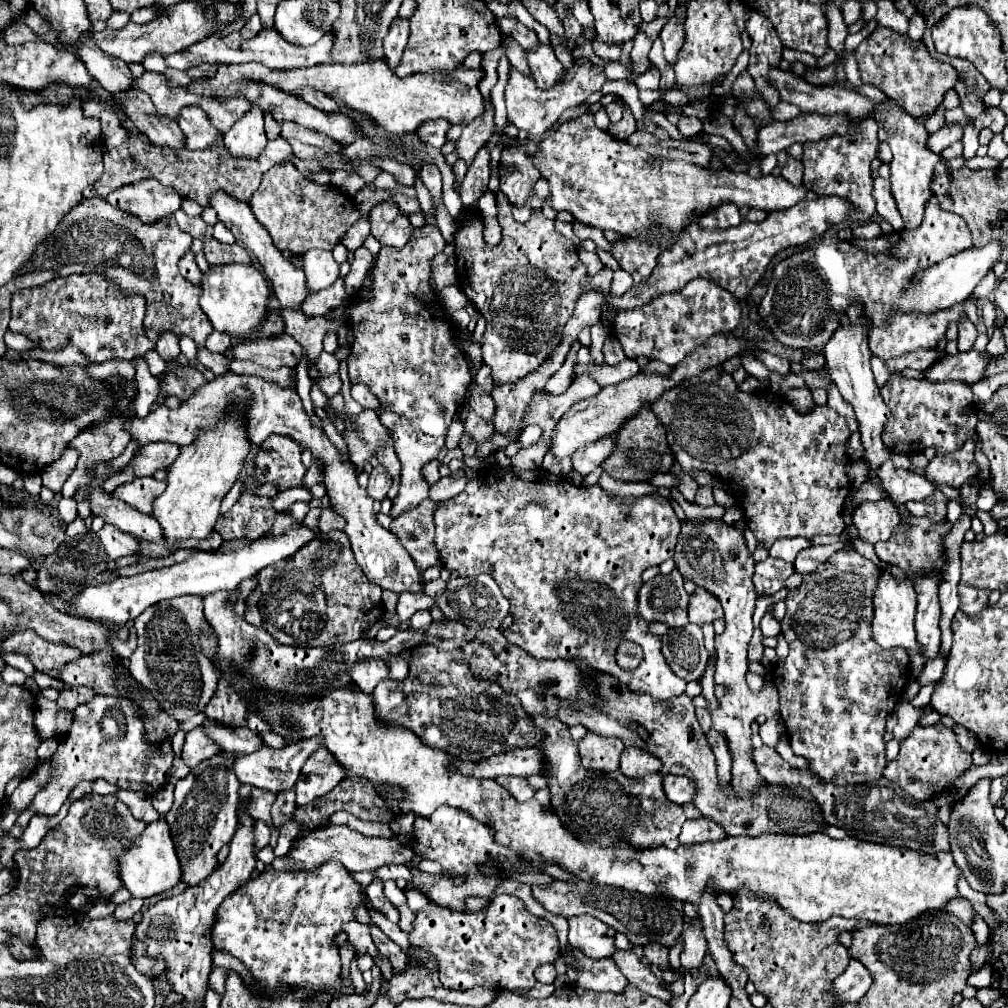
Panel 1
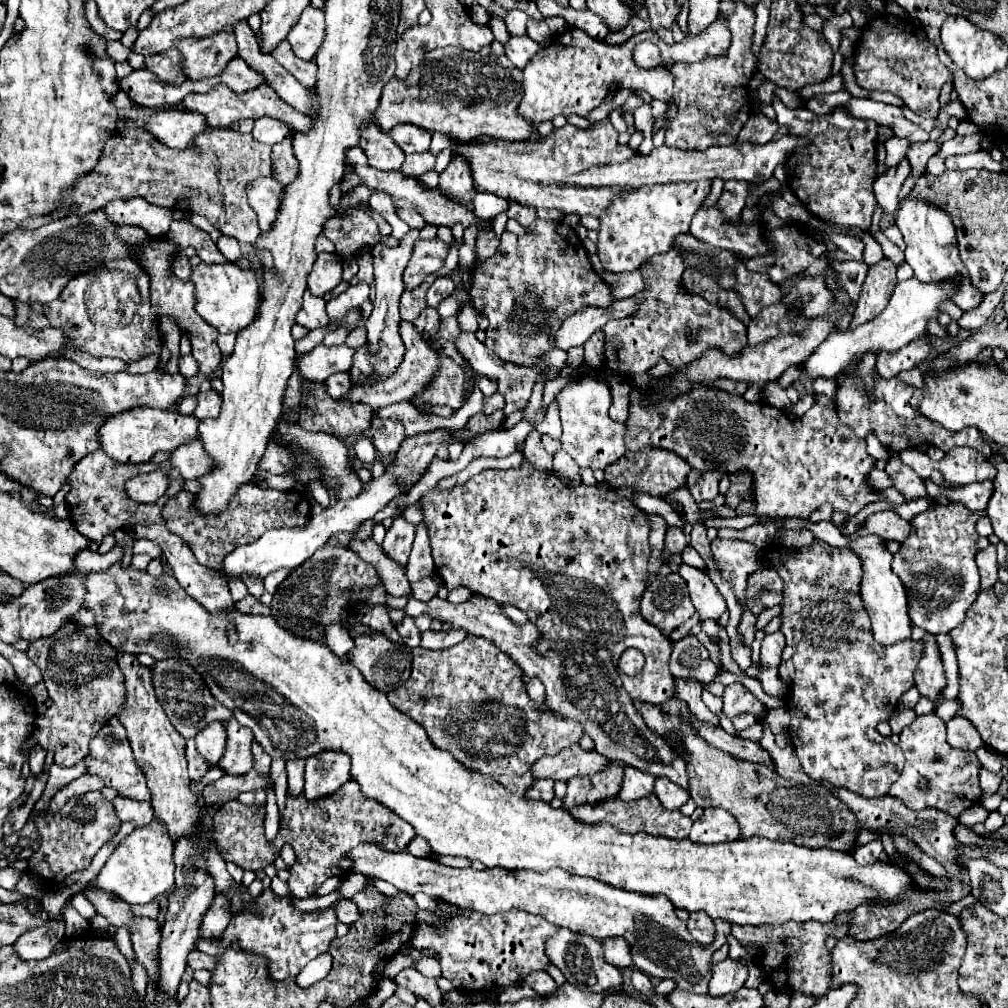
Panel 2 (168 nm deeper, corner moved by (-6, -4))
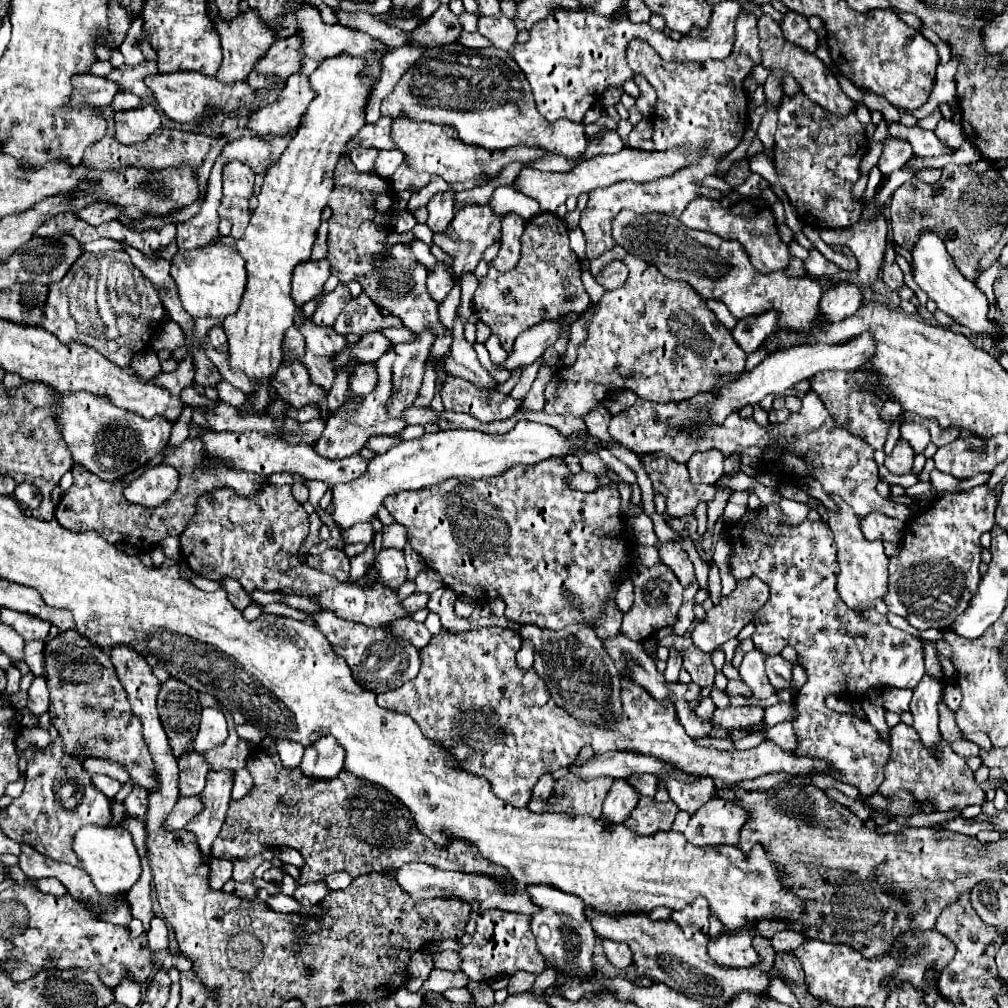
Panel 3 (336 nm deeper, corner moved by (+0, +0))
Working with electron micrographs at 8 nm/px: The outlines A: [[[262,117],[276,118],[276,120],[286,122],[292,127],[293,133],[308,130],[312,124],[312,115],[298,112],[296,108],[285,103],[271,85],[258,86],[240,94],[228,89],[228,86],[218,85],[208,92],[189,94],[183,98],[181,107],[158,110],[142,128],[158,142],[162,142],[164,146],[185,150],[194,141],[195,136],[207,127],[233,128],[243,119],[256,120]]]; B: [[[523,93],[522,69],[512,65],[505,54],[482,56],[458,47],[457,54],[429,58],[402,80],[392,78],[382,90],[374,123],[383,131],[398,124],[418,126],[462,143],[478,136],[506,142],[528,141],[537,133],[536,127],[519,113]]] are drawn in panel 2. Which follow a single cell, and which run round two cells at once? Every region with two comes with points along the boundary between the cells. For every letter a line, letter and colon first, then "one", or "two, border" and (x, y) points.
A: two, border (180, 107), (186, 111), (199, 113), (204, 118), (207, 126)
B: one

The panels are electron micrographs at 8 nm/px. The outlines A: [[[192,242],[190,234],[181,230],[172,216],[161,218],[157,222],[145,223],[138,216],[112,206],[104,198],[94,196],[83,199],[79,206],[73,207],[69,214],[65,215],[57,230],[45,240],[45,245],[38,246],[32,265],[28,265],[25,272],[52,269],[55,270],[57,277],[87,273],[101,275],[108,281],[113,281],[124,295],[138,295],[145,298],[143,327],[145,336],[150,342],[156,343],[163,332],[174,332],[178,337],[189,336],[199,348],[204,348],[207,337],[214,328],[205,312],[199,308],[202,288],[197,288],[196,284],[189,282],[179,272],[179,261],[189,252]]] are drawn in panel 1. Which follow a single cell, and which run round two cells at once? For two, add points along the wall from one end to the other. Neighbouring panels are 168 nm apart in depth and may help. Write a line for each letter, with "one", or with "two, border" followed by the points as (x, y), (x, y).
A: one

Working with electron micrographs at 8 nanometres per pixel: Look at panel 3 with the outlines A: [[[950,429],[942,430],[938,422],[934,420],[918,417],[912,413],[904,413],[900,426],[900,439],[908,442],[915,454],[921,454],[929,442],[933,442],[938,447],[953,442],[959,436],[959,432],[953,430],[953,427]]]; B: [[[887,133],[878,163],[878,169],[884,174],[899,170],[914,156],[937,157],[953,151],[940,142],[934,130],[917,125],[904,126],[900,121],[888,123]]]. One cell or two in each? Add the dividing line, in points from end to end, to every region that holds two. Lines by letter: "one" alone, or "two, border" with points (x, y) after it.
A: two, border (903, 420), (920, 423), (928, 431), (930, 441)
B: two, border (888, 137), (905, 140), (911, 146), (912, 152), (915, 155)

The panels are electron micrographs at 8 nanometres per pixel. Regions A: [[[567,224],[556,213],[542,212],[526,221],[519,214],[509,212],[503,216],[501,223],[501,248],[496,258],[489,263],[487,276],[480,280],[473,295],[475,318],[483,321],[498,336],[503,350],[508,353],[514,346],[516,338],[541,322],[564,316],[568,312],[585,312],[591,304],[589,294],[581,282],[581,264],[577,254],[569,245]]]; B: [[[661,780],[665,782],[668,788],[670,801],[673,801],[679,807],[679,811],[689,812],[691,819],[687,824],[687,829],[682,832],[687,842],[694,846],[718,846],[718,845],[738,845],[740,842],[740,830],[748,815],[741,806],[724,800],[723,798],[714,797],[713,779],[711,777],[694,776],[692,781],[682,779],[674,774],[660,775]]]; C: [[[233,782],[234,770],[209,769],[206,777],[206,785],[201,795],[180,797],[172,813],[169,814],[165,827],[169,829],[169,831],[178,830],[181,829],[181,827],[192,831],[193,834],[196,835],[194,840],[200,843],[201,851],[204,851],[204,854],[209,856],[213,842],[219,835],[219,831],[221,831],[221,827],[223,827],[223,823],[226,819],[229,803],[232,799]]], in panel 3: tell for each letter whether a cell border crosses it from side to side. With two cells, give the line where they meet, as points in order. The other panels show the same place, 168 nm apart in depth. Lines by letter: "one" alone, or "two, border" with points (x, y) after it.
A: two, border (527, 221), (519, 240), (520, 250), (516, 264), (505, 271), (500, 271), (491, 264)
B: two, border (714, 797), (711, 797), (691, 815)
C: two, border (201, 795), (204, 807), (184, 827)

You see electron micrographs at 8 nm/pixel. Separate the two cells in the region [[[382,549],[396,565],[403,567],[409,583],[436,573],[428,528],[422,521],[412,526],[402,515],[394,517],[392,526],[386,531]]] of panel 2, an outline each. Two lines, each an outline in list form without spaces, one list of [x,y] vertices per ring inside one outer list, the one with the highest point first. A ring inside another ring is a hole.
[[[402,515],[393,518],[392,526],[386,531],[382,549],[387,557],[391,557],[396,565],[406,568],[415,539],[415,528],[403,519]]]
[[[422,521],[415,528],[410,556],[405,570],[409,583],[435,575],[436,568],[431,554],[427,525]]]

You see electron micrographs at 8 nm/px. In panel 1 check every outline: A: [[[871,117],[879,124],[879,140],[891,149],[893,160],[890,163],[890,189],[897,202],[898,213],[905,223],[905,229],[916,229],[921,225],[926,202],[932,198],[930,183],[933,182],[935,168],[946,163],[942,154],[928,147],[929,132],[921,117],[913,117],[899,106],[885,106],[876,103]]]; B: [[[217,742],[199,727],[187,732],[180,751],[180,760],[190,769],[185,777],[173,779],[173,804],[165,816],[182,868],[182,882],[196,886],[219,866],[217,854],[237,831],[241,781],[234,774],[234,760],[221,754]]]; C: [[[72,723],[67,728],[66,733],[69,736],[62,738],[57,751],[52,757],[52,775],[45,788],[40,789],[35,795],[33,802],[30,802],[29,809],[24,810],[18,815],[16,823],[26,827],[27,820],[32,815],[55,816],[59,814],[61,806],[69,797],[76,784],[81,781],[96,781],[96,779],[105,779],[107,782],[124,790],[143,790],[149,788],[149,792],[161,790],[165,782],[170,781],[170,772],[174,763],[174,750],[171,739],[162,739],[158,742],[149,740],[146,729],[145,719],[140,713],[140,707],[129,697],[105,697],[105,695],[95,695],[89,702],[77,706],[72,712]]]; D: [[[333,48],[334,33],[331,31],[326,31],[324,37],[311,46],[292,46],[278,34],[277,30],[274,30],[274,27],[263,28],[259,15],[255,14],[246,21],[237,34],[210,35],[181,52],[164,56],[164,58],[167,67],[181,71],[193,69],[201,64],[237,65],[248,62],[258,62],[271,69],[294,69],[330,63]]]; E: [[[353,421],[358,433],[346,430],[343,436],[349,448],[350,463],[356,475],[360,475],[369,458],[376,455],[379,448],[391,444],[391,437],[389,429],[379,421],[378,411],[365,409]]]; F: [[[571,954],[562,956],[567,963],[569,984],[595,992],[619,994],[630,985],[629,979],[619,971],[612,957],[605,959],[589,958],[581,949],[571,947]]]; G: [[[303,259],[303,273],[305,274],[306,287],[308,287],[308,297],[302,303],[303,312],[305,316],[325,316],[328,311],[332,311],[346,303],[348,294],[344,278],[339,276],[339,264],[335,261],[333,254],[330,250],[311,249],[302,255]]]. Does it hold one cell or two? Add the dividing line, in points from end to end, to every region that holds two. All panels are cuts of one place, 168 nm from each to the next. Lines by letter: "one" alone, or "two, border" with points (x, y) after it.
A: one
B: two, border (220, 751), (200, 761), (190, 769)
C: one
D: two, border (263, 29), (247, 39), (237, 34)
E: one
F: one
G: two, border (339, 276), (327, 288), (308, 293)

